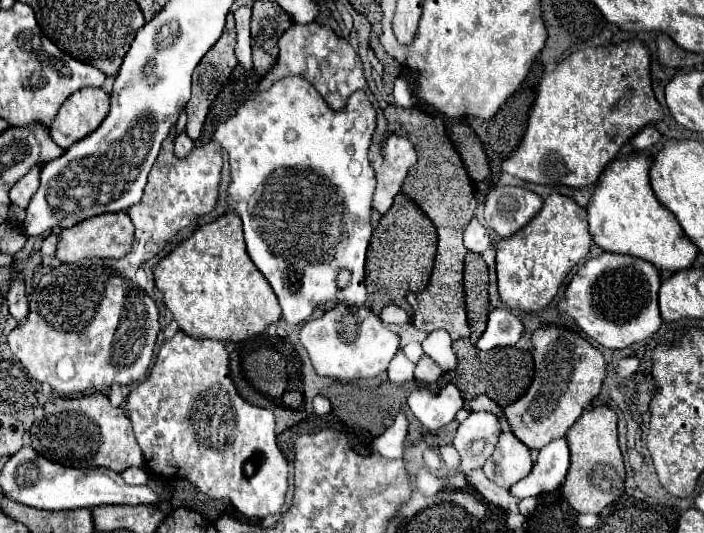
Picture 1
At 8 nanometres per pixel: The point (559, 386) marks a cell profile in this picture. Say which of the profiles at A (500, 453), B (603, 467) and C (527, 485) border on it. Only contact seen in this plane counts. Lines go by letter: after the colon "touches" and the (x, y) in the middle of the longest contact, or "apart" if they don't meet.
A: touches (520, 441)
B: touches (574, 423)
C: touches (551, 441)

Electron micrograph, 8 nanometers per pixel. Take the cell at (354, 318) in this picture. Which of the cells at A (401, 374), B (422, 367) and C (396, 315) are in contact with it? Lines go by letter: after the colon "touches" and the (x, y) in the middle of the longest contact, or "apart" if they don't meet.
A: touches (390, 361)
B: apart
C: touches (381, 320)

